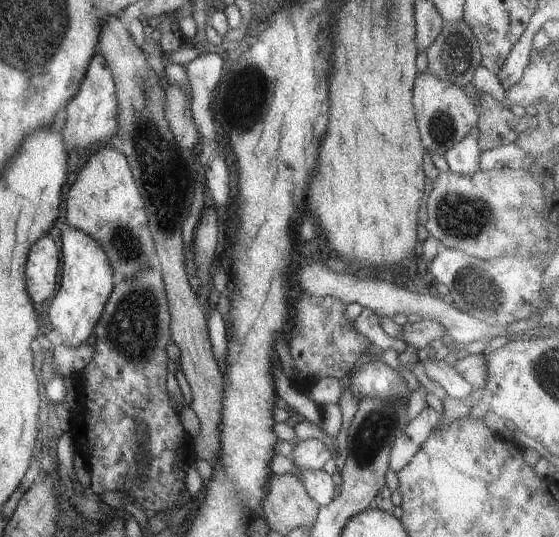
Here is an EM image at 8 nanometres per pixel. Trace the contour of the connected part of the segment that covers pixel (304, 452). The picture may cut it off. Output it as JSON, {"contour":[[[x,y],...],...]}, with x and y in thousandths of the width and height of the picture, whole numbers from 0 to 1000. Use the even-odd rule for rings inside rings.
{"contour":[[[564,816],[524,821],[524,827],[519,855],[531,877],[576,873],[580,860],[596,851],[587,832]]]}

